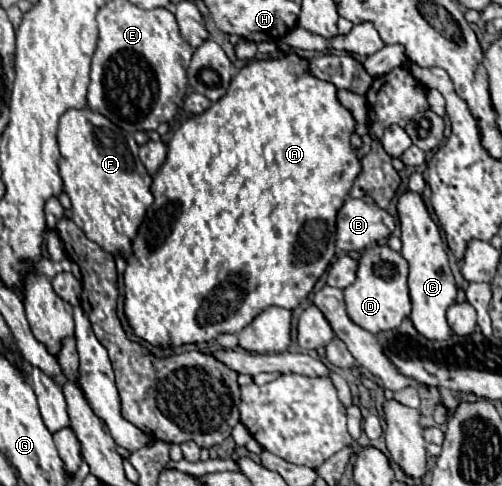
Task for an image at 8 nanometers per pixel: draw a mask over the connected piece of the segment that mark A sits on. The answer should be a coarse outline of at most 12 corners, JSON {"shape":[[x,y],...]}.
{"shape":[[248,62],[152,178],[156,348],[294,310],[360,160],[336,86]]}

